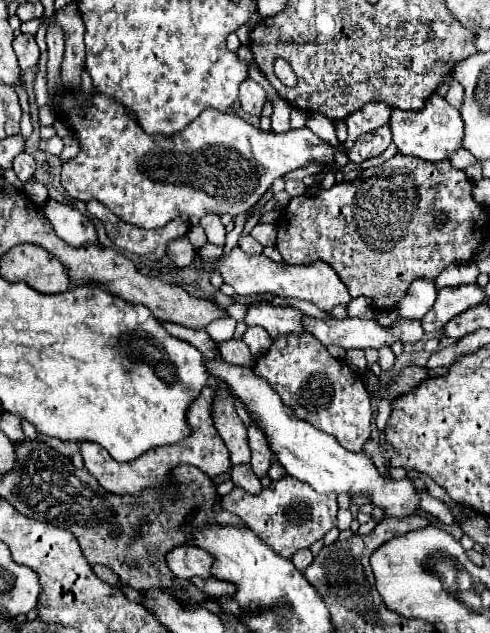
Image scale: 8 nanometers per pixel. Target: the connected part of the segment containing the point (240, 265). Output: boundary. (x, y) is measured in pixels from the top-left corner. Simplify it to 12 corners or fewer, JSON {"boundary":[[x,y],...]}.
{"boundary":[[248,256],[196,264],[218,268],[240,296],[298,298],[324,312],[352,300],[320,260],[306,266]]}

